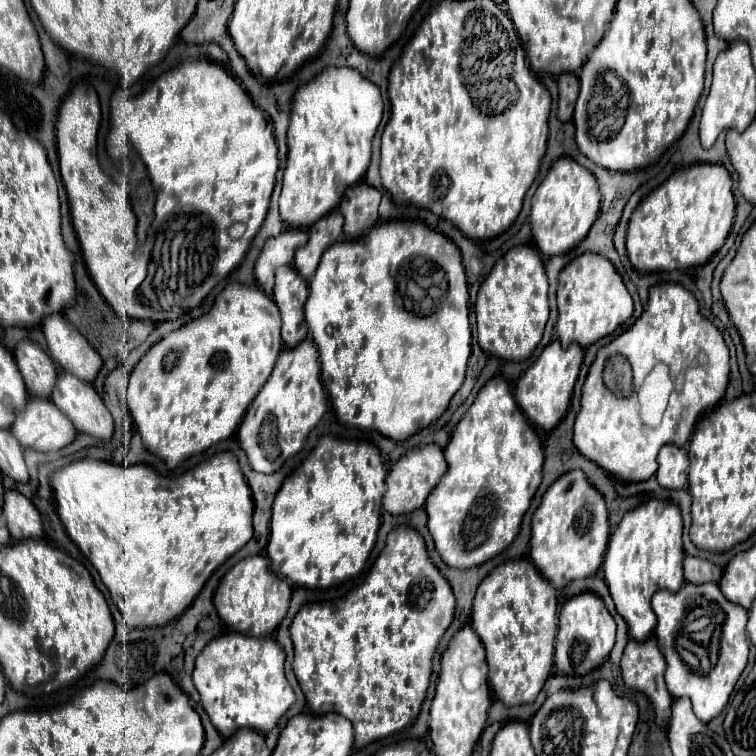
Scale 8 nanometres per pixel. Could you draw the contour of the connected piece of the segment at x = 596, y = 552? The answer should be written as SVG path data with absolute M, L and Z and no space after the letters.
M581 471L561 475L543 495L533 513L529 555L535 567L555 587L565 587L573 579L593 575L601 563L609 541L609 511L603 495Z

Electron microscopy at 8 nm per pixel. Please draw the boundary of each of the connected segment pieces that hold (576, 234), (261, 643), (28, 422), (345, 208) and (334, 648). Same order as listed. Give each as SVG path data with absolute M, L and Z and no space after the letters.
M559 157L545 179L541 181L539 189L535 191L535 227L533 227L533 199L531 199L531 231L535 245L539 251L547 257L563 255L569 249L573 249L591 229L591 225L597 219L599 213L599 201L601 195L597 191L597 179L593 179L593 173L581 167L571 157Z
M241 633L221 635L197 655L193 683L201 695L203 709L223 737L243 727L267 733L277 725L281 715L295 703L295 693L285 679L283 665L285 651L275 639L253 639Z
M29 397L25 409L17 413L11 431L23 447L35 451L57 451L69 445L77 435L73 423L69 423L49 399L33 397Z
M365 181L345 191L345 199L341 201L339 211L345 219L343 233L347 239L357 239L363 231L367 231L379 221L379 213L377 213L379 201L381 201L381 193L375 187L367 185Z
M399 525L395 527L389 535L387 535L387 543L383 547L383 551L379 553L377 561L373 563L369 575L365 577L365 581L361 585L355 587L353 591L349 591L345 597L337 599L335 603L305 603L299 613L295 615L293 623L291 623L291 641L295 647L295 661L293 661L293 671L295 677L307 697L307 705L311 707L313 713L317 715L325 715L325 713L337 713L347 717L353 723L355 729L355 747L361 749L377 739L383 739L387 735L393 735L401 729L405 729L407 725L411 725L421 709L421 703L425 699L425 691L429 685L429 677L431 677L431 659L435 655L435 647L441 639L441 635L445 633L445 629L451 625L453 621L453 611L455 611L455 597L453 591L447 583L447 579L437 571L437 567L433 567L427 549L425 549L425 541L421 539L421 535L417 531L413 531L409 525Z

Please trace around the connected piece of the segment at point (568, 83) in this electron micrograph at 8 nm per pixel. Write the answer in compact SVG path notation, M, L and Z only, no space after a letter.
M559 75L559 119L569 121L573 117L573 107L579 95L579 79L577 75Z

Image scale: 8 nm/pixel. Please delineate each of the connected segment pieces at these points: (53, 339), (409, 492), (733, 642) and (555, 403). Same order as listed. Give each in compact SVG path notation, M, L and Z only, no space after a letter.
M49 315L49 319L43 323L43 333L53 361L87 383L95 381L103 361L87 339L63 315Z
M431 443L425 447L417 447L407 451L389 471L385 483L387 483L387 491L383 495L383 509L391 515L405 515L411 513L415 509L421 509L425 505L427 495L431 493L431 489L439 483L439 479L445 475L447 471L447 461L443 457L443 451L439 445Z
M685 583L677 593L657 591L653 611L657 615L655 637L667 661L667 689L673 697L689 697L697 719L709 723L727 705L747 665L747 611L729 603L717 583Z
M551 341L543 349L539 359L533 363L533 367L529 367L521 375L515 387L515 399L521 411L525 411L527 419L531 419L537 427L551 431L565 417L567 407L571 403L573 385L581 369L581 361L583 361L583 349L579 343L573 343L569 349L563 349L559 341Z

